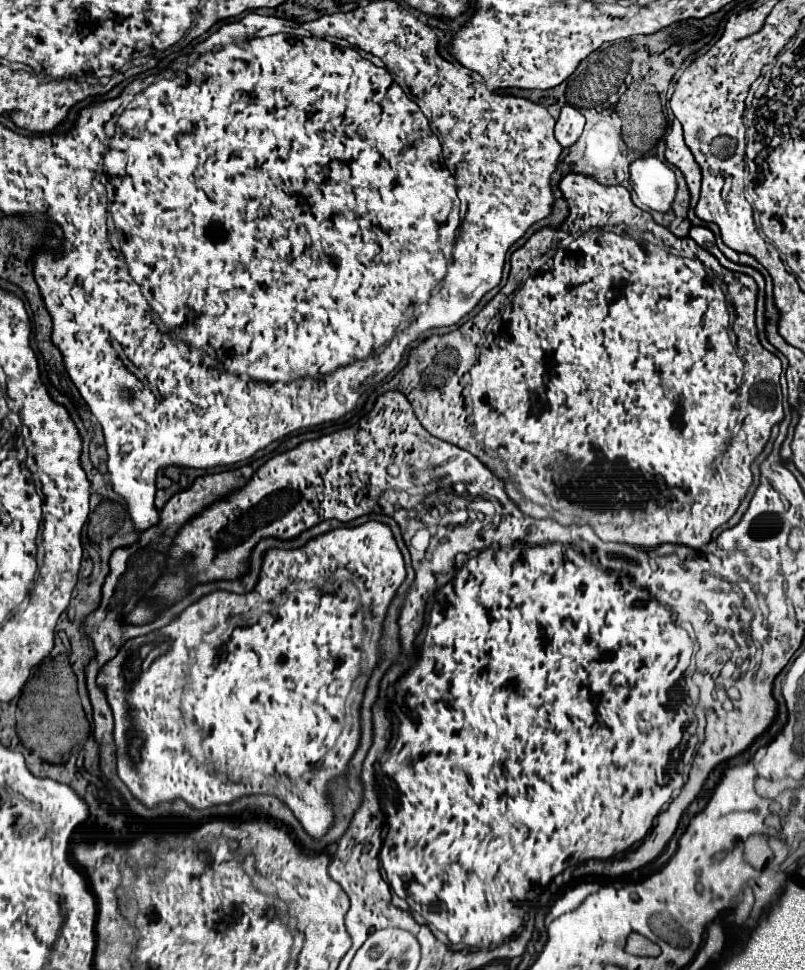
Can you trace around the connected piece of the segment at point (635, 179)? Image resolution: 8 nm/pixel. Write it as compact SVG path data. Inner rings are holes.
M639 157L629 167L629 181L643 205L669 211L677 195L675 171L657 157Z

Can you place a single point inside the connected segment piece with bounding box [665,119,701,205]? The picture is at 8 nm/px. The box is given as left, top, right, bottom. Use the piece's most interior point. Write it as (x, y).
(677, 153)

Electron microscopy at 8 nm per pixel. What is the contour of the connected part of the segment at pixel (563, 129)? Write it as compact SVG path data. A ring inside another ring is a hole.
M565 105L561 109L561 115L559 115L557 125L555 125L555 139L563 147L569 147L579 139L581 131L583 131L583 125L585 125L585 117L579 113L579 109L575 109L571 105Z

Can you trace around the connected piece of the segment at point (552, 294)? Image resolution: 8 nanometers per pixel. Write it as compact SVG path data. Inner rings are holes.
M577 173L565 175L559 181L559 187L569 205L567 219L561 223L559 229L545 227L545 229L539 229L537 233L533 233L531 239L525 243L527 249L517 249L515 255L539 255L539 251L543 251L543 247L545 247L545 241L541 245L541 235L543 235L543 239L551 241L551 237L555 237L559 231L567 233L571 229L571 231L583 231L583 233L561 235L559 241L555 241L555 245L551 245L551 249L547 249L547 257L535 257L535 261L531 261L531 269L527 269L527 273L523 273L523 281L519 281L519 289L515 289L515 293L511 293L511 297L507 297L507 305L503 305L503 309L499 309L499 315L503 317L503 321L493 321L493 319L499 319L493 315L493 313L497 313L497 303L493 301L495 307L493 305L485 307L477 317L463 323L455 331L441 335L441 337L429 337L427 341L431 341L431 343L427 347L419 345L411 351L407 365L389 381L389 389L397 389L409 399L409 377L411 377L411 373L419 373L419 369L421 369L421 379L411 383L411 405L413 405L415 415L421 421L421 425L431 435L439 435L443 441L453 443L453 445L473 453L475 457L479 457L479 461L483 465L487 465L499 479L503 479L507 495L511 495L513 503L525 515L529 515L533 519L555 519L563 525L591 525L603 541L617 541L617 543L641 545L641 547L657 547L663 543L675 543L675 545L689 545L689 547L699 549L711 541L711 533L717 527L725 525L733 517L733 513L737 511L741 501L745 499L749 487L753 485L753 473L739 475L741 473L739 469L751 469L749 465L753 465L753 461L765 449L765 445L739 445L739 433L733 437L733 433L737 429L741 429L743 419L746 416L751 417L751 401L755 401L753 387L747 383L747 341L743 341L743 333L757 333L757 325L755 325L757 283L745 273L735 273L735 271L725 269L712 254L701 249L689 237L675 237L667 227L655 223L651 213L641 211L637 205L633 205L631 193L623 187L595 187L595 181L591 177L577 175ZM619 223L627 223L629 227L639 227L639 231L653 231L655 235L663 237L677 251L671 250L669 253L667 247L645 243L645 241L633 239L629 235L617 235L613 231L601 229L605 225L619 225ZM707 270L723 277L723 281L729 285L727 293L725 293L725 285L711 285L713 277ZM727 295L737 311L737 319L733 325L731 315L734 314L727 301Z

